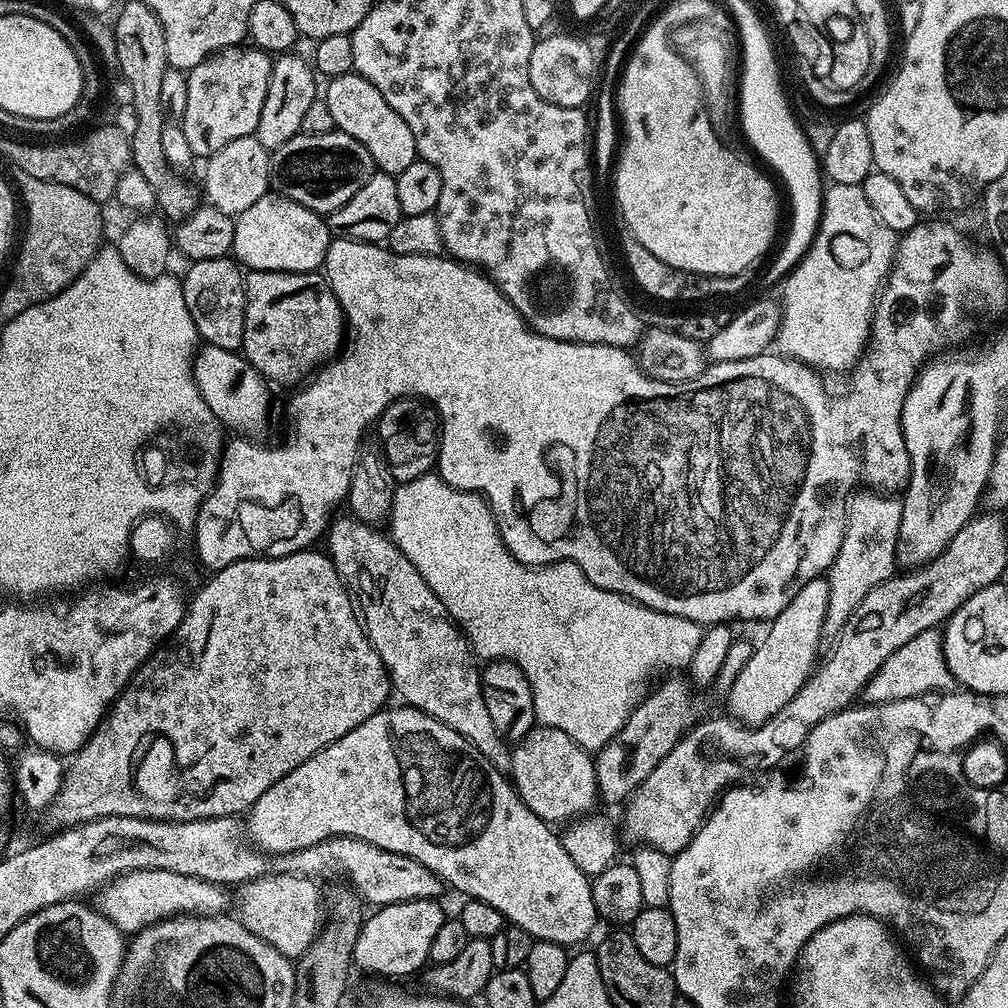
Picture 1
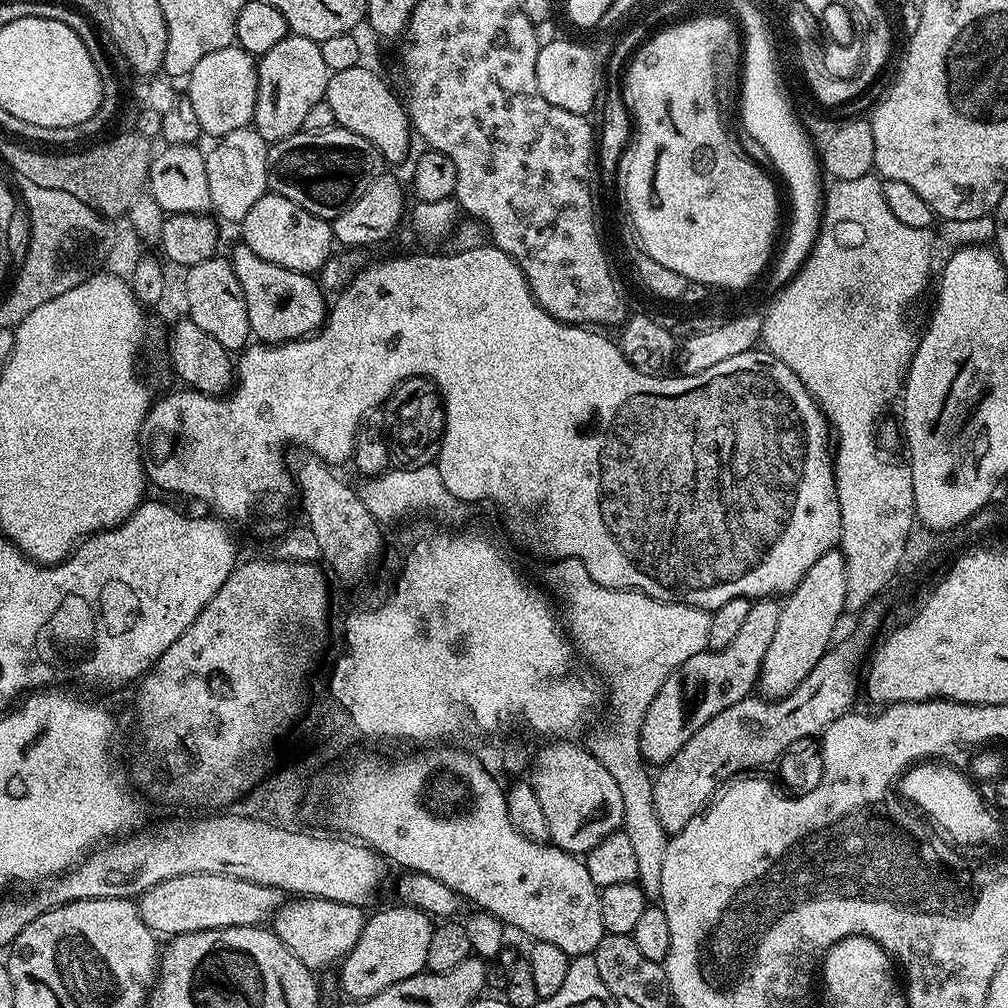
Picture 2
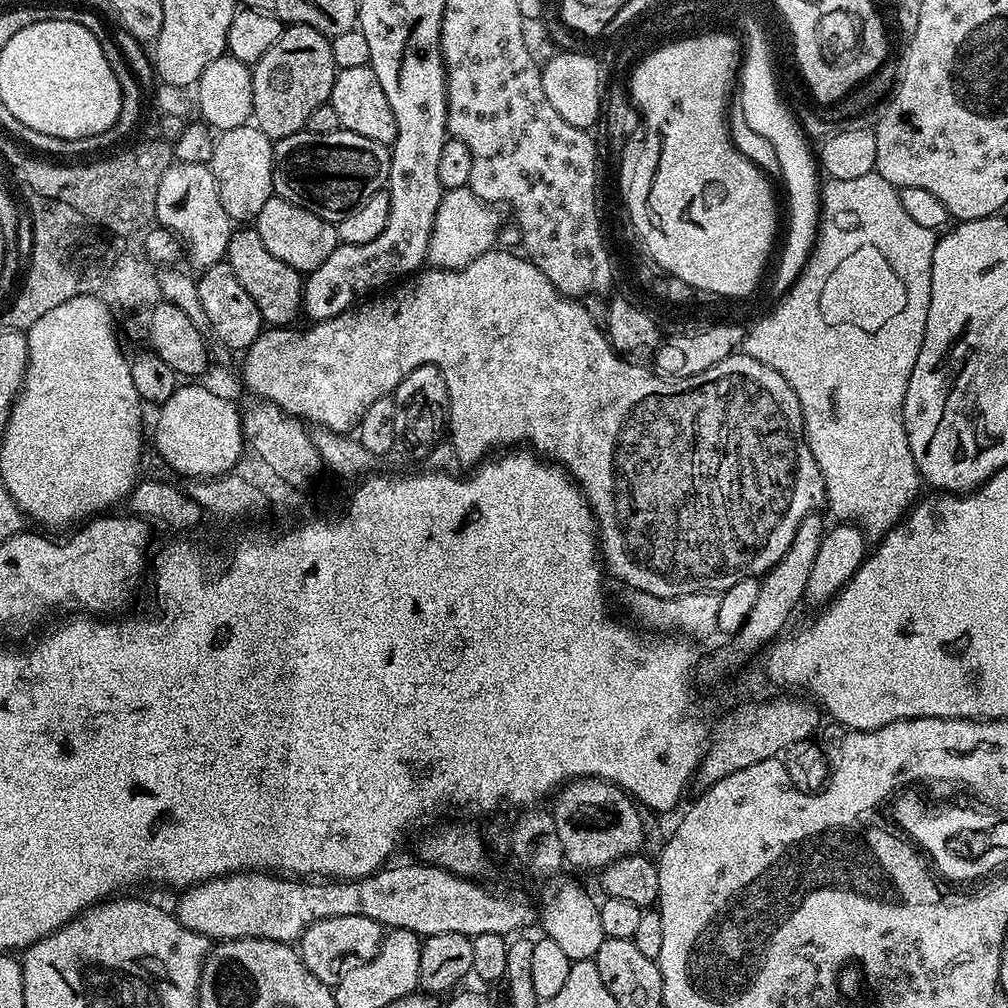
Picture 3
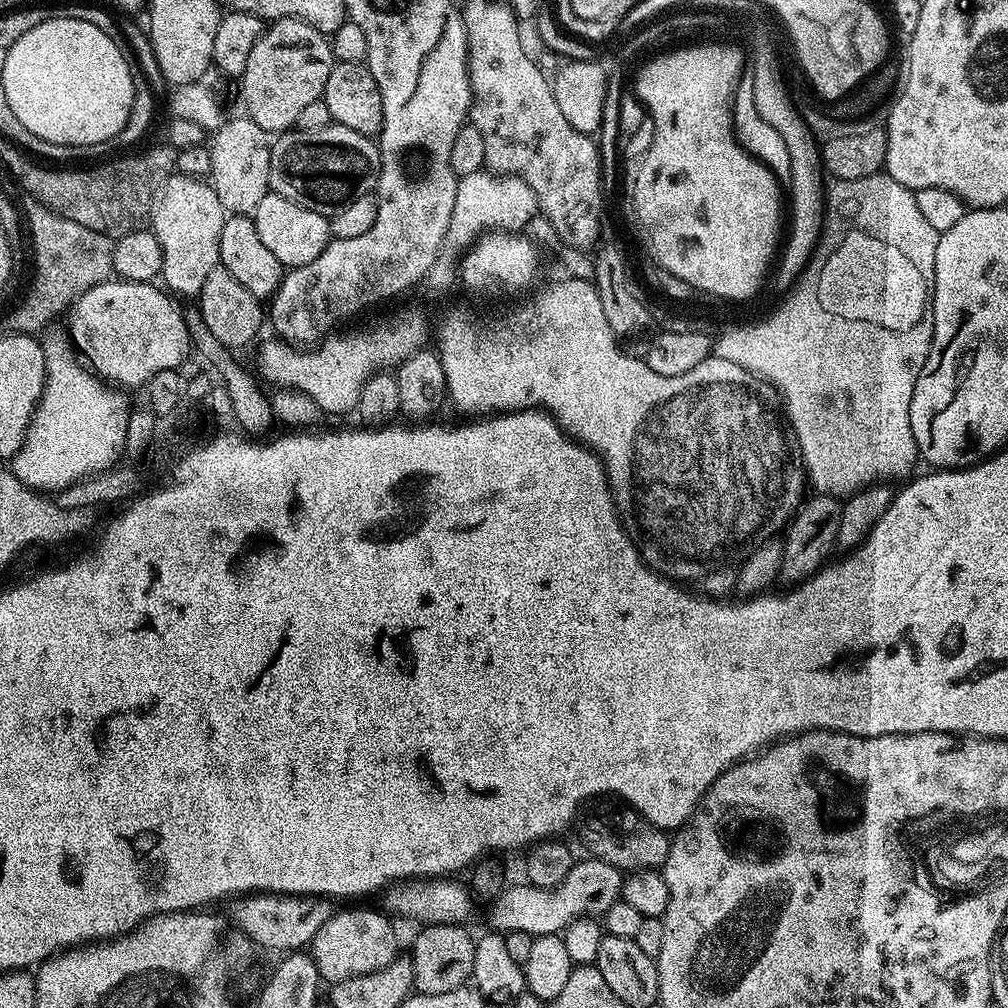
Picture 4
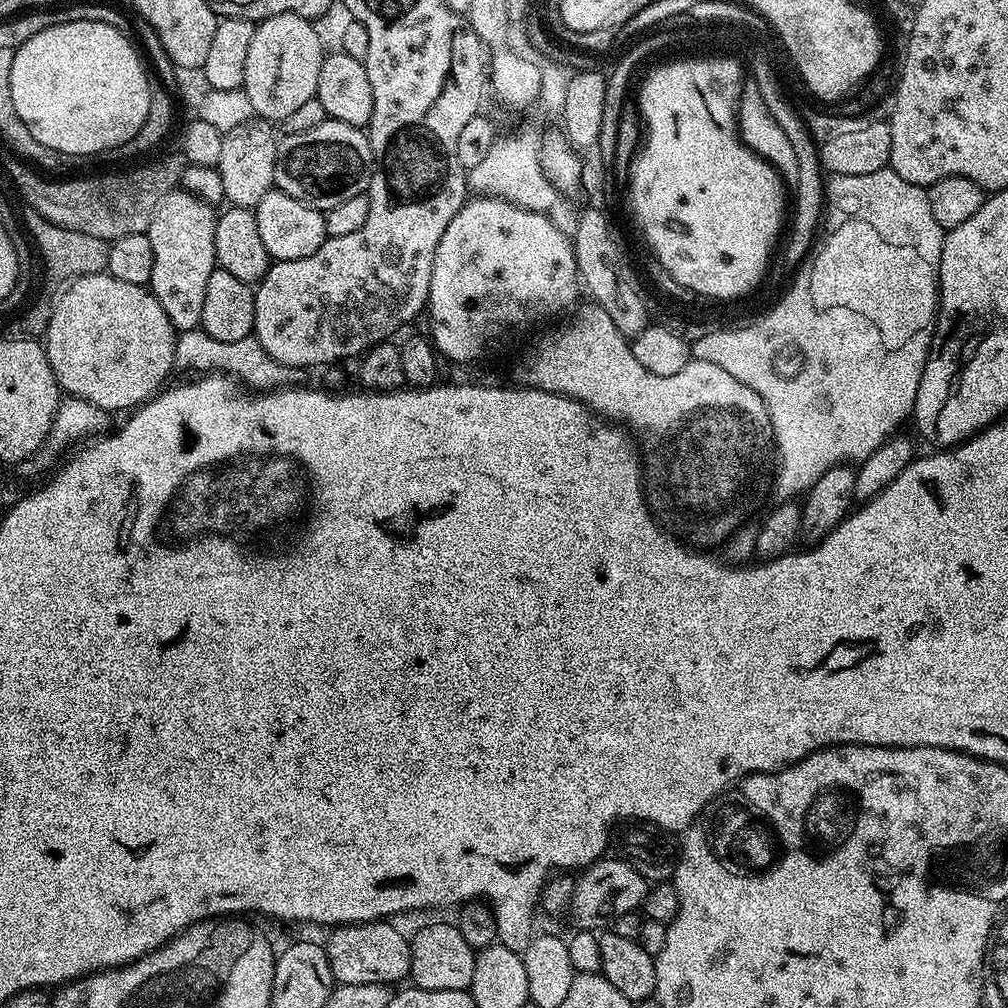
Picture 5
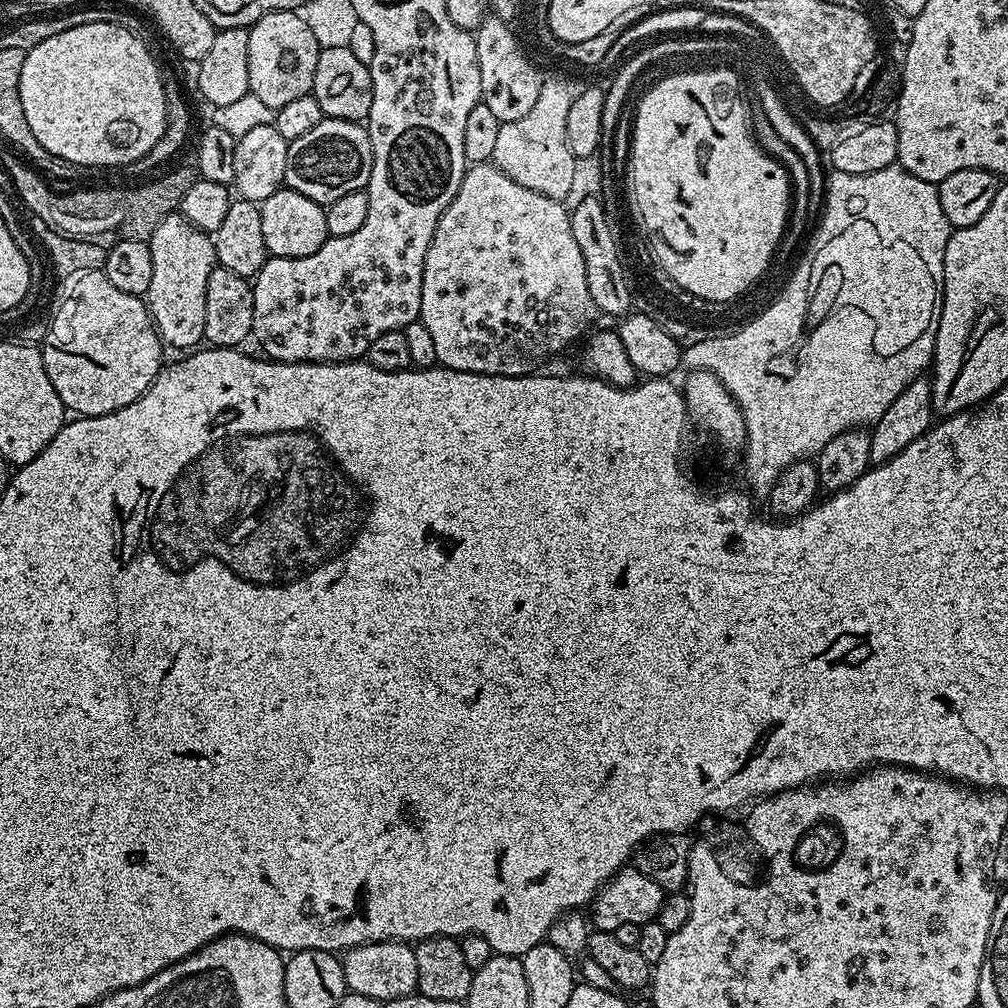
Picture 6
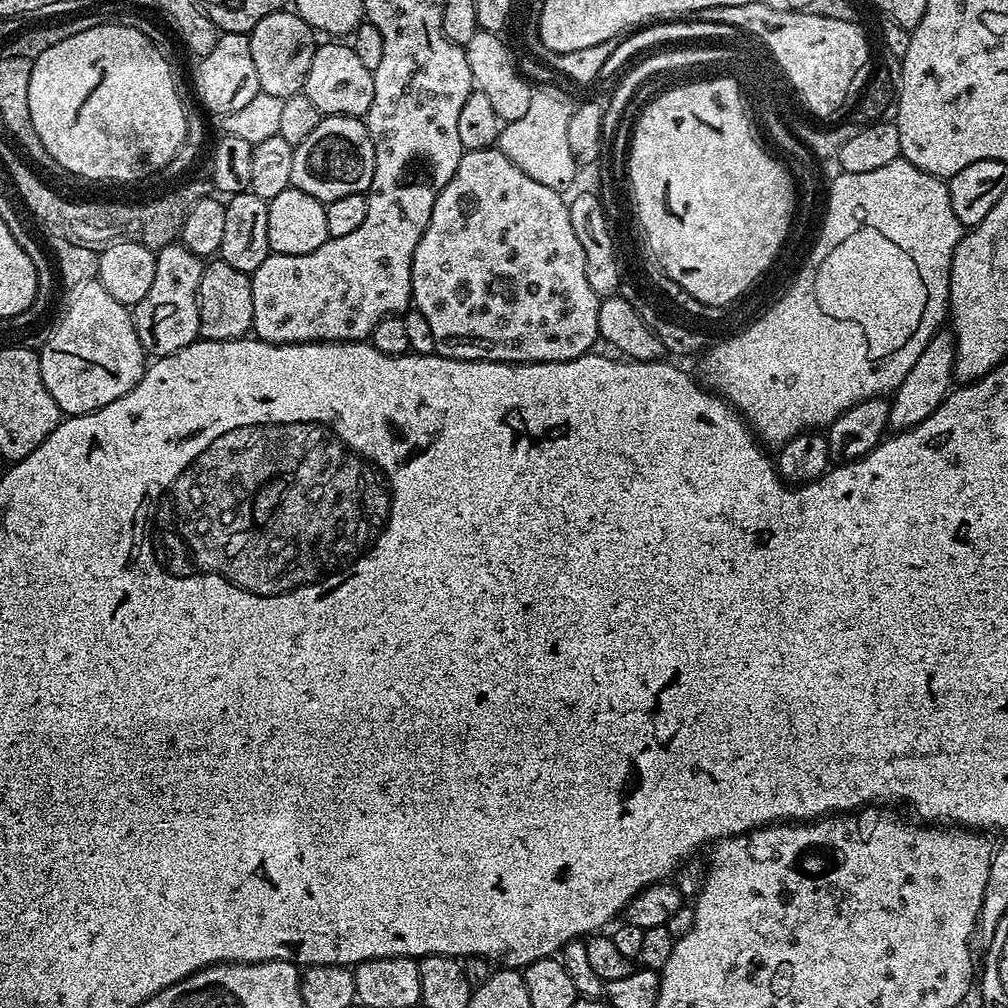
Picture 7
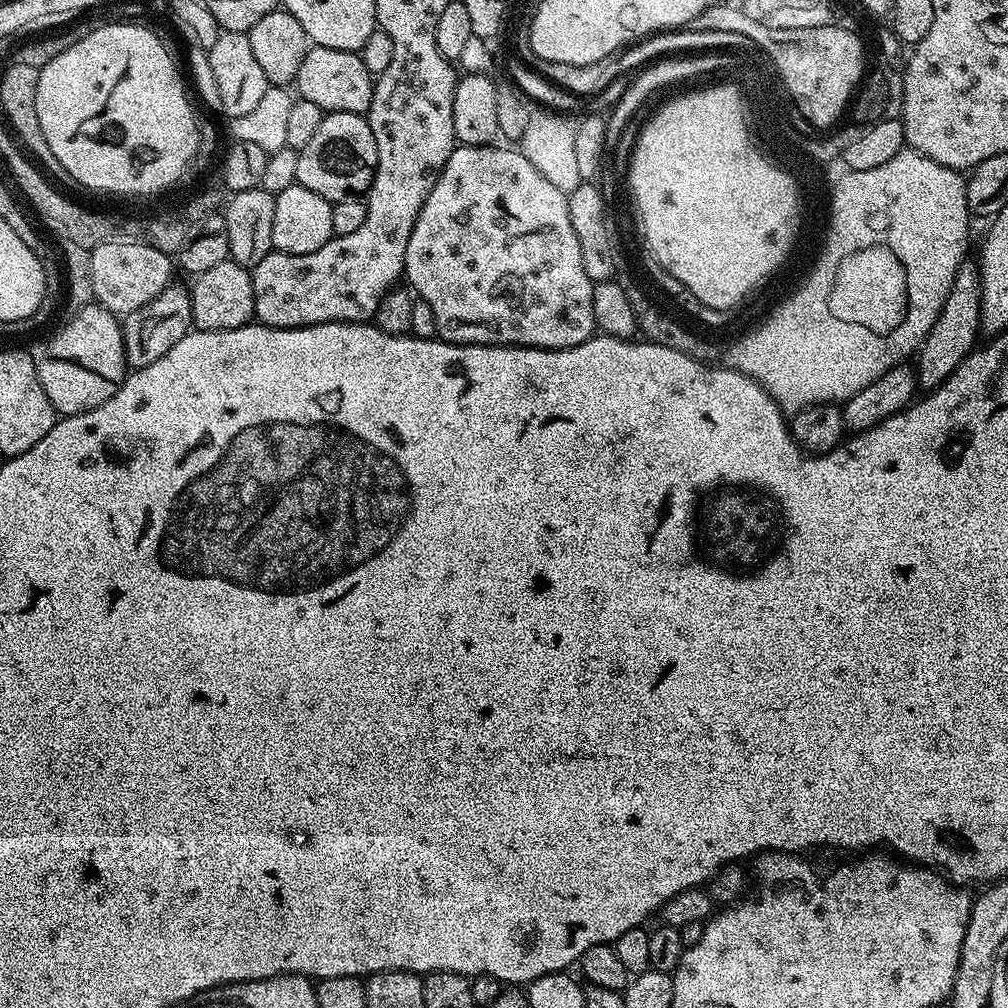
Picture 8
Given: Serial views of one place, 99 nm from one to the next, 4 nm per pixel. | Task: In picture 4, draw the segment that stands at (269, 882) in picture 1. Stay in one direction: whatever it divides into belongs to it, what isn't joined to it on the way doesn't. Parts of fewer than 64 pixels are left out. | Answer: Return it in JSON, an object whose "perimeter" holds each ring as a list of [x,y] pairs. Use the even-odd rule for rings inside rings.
{"perimeter":[[[360,906],[345,907],[348,908],[345,912],[333,911],[332,917],[312,939],[310,955],[315,960],[316,969],[320,971],[321,981],[325,985],[338,986],[350,978],[380,972],[390,966],[401,951],[400,944],[396,941],[396,932],[383,911],[380,913],[372,908],[356,907]]]}

